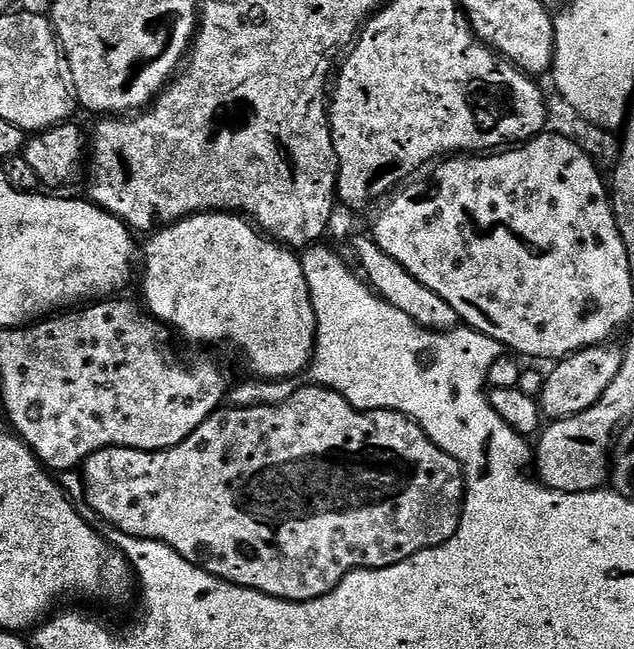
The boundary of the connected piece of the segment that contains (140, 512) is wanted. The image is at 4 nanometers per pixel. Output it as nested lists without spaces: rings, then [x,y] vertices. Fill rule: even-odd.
[[[323,386],[307,387],[298,389],[293,396],[286,397],[281,404],[260,404],[257,408],[248,408],[249,406],[224,406],[221,412],[216,412],[216,410],[209,411],[206,422],[202,422],[202,426],[198,426],[198,430],[194,430],[194,434],[190,434],[190,438],[186,438],[178,446],[167,448],[165,452],[143,452],[133,448],[115,449],[114,463],[108,467],[108,517],[110,518],[108,524],[115,531],[123,532],[126,536],[135,536],[145,540],[158,540],[166,546],[178,550],[178,554],[182,554],[182,558],[186,558],[186,562],[198,566],[201,573],[208,575],[209,572],[210,575],[217,576],[218,579],[225,580],[228,584],[237,584],[240,587],[237,589],[247,590],[249,593],[269,596],[270,598],[278,598],[279,600],[298,602],[299,604],[310,602],[311,600],[323,600],[326,594],[330,594],[330,590],[334,590],[339,586],[342,578],[346,578],[346,574],[350,574],[354,570],[394,566],[422,550],[445,544],[458,530],[460,516],[464,513],[464,470],[460,467],[458,461],[450,454],[443,452],[409,416],[404,416],[401,412],[395,412],[389,408],[374,410],[373,412],[360,412],[354,406],[350,406],[350,402],[346,402],[346,398],[342,398],[342,394],[338,394],[334,390]]]

